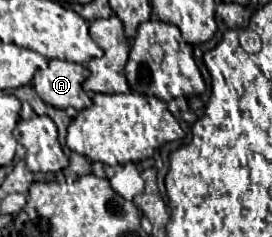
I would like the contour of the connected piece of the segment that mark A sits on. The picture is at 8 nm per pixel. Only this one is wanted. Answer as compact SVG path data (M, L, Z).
M50 60L46 70L38 70L32 78L36 94L50 106L83 110L92 105L92 98L82 90L82 82L88 78L88 68L76 62Z

